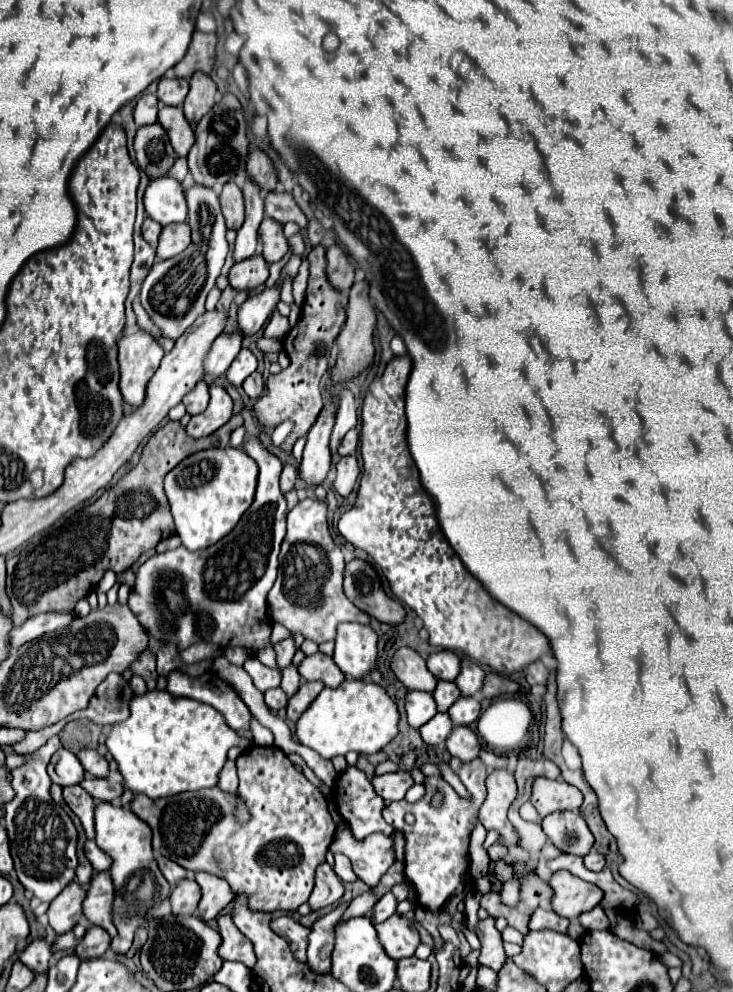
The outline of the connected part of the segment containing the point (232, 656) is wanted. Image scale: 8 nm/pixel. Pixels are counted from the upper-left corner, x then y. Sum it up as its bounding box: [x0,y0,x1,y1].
[223,646,253,666]

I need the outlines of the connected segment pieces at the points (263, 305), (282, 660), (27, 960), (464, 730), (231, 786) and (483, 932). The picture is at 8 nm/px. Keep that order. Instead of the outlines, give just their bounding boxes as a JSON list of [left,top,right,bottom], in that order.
[[239,284,281,336],[273,636,295,670],[21,940,53,974],[447,726,481,762],[217,760,237,796],[477,918,507,972]]

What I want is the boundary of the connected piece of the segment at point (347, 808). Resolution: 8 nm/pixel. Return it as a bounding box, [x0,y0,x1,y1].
[333,766,395,838]

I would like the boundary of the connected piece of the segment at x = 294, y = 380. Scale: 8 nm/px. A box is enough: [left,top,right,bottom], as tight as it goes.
[253,244,347,450]

